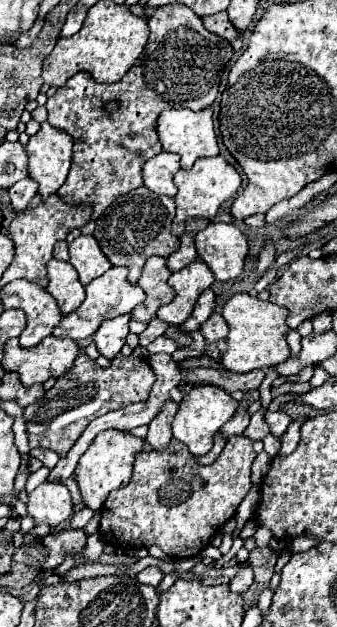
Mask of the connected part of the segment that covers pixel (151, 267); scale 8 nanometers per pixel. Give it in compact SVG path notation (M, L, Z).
M152 256L150 260L146 260L142 268L142 276L136 282L146 292L146 300L130 312L132 320L150 322L156 316L156 310L174 298L174 290L166 284L168 276L170 270L166 268L166 258Z

